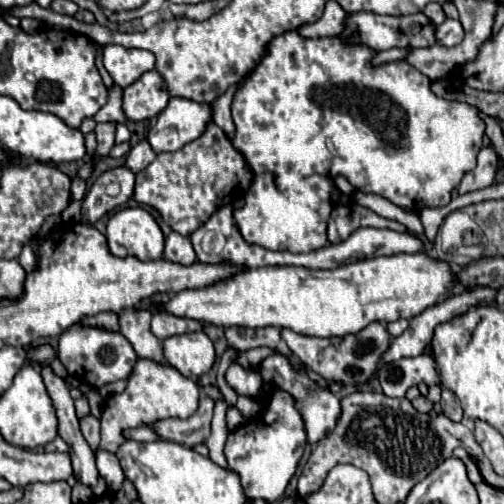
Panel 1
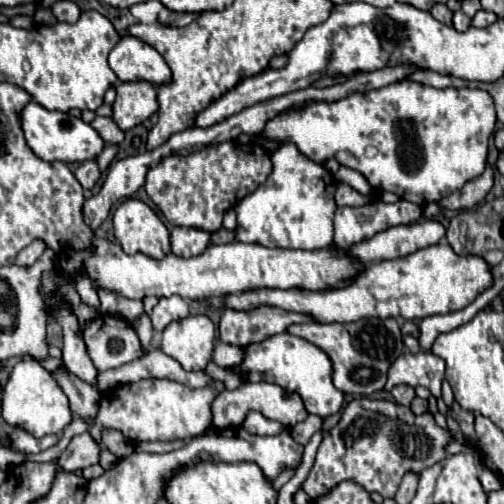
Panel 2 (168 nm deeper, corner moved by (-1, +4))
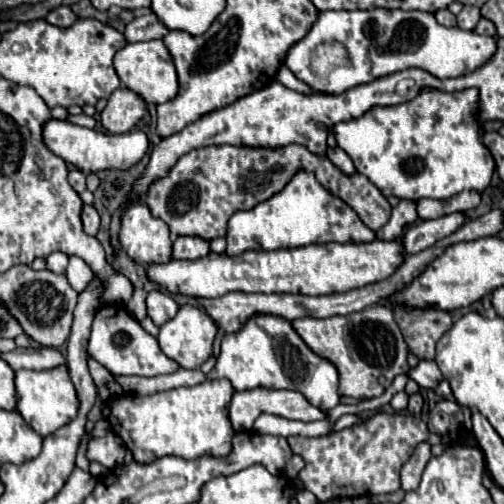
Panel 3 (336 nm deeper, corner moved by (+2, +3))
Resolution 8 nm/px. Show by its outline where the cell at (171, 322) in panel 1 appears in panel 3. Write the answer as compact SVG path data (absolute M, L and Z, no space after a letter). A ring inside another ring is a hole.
M151 290L147 294L147 316L157 326L163 326L167 320L171 320L177 314L177 310L179 310L179 306L169 294L165 294L161 290Z

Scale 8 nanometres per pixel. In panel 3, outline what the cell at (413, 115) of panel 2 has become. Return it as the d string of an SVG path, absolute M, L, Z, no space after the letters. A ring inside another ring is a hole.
M475 88L455 94L421 90L411 102L373 108L357 120L337 124L333 132L355 168L385 196L413 202L421 198L447 200L463 190L483 192L495 170L495 160L479 136L477 100L479 90Z

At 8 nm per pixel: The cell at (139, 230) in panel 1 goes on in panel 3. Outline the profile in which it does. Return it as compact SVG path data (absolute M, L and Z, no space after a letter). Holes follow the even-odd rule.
M131 204L121 218L121 248L137 264L165 264L171 260L169 226L153 218L143 204Z

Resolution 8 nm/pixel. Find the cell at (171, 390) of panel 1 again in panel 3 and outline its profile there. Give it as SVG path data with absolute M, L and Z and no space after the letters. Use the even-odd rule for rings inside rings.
M227 380L203 382L193 388L175 388L153 396L125 394L109 402L109 422L139 464L155 462L155 458L163 456L179 456L185 460L201 456L227 458L231 454L231 438L235 436L231 422L227 422L227 402L231 402L231 394L233 386Z

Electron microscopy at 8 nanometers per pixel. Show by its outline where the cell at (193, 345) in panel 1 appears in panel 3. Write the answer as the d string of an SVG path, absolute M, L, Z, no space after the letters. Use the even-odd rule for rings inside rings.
M181 306L177 316L171 318L169 322L165 322L159 330L159 346L161 350L175 362L179 362L181 368L199 368L209 356L211 356L211 348L213 348L213 340L217 336L217 326L215 326L215 320L199 310L197 306Z

